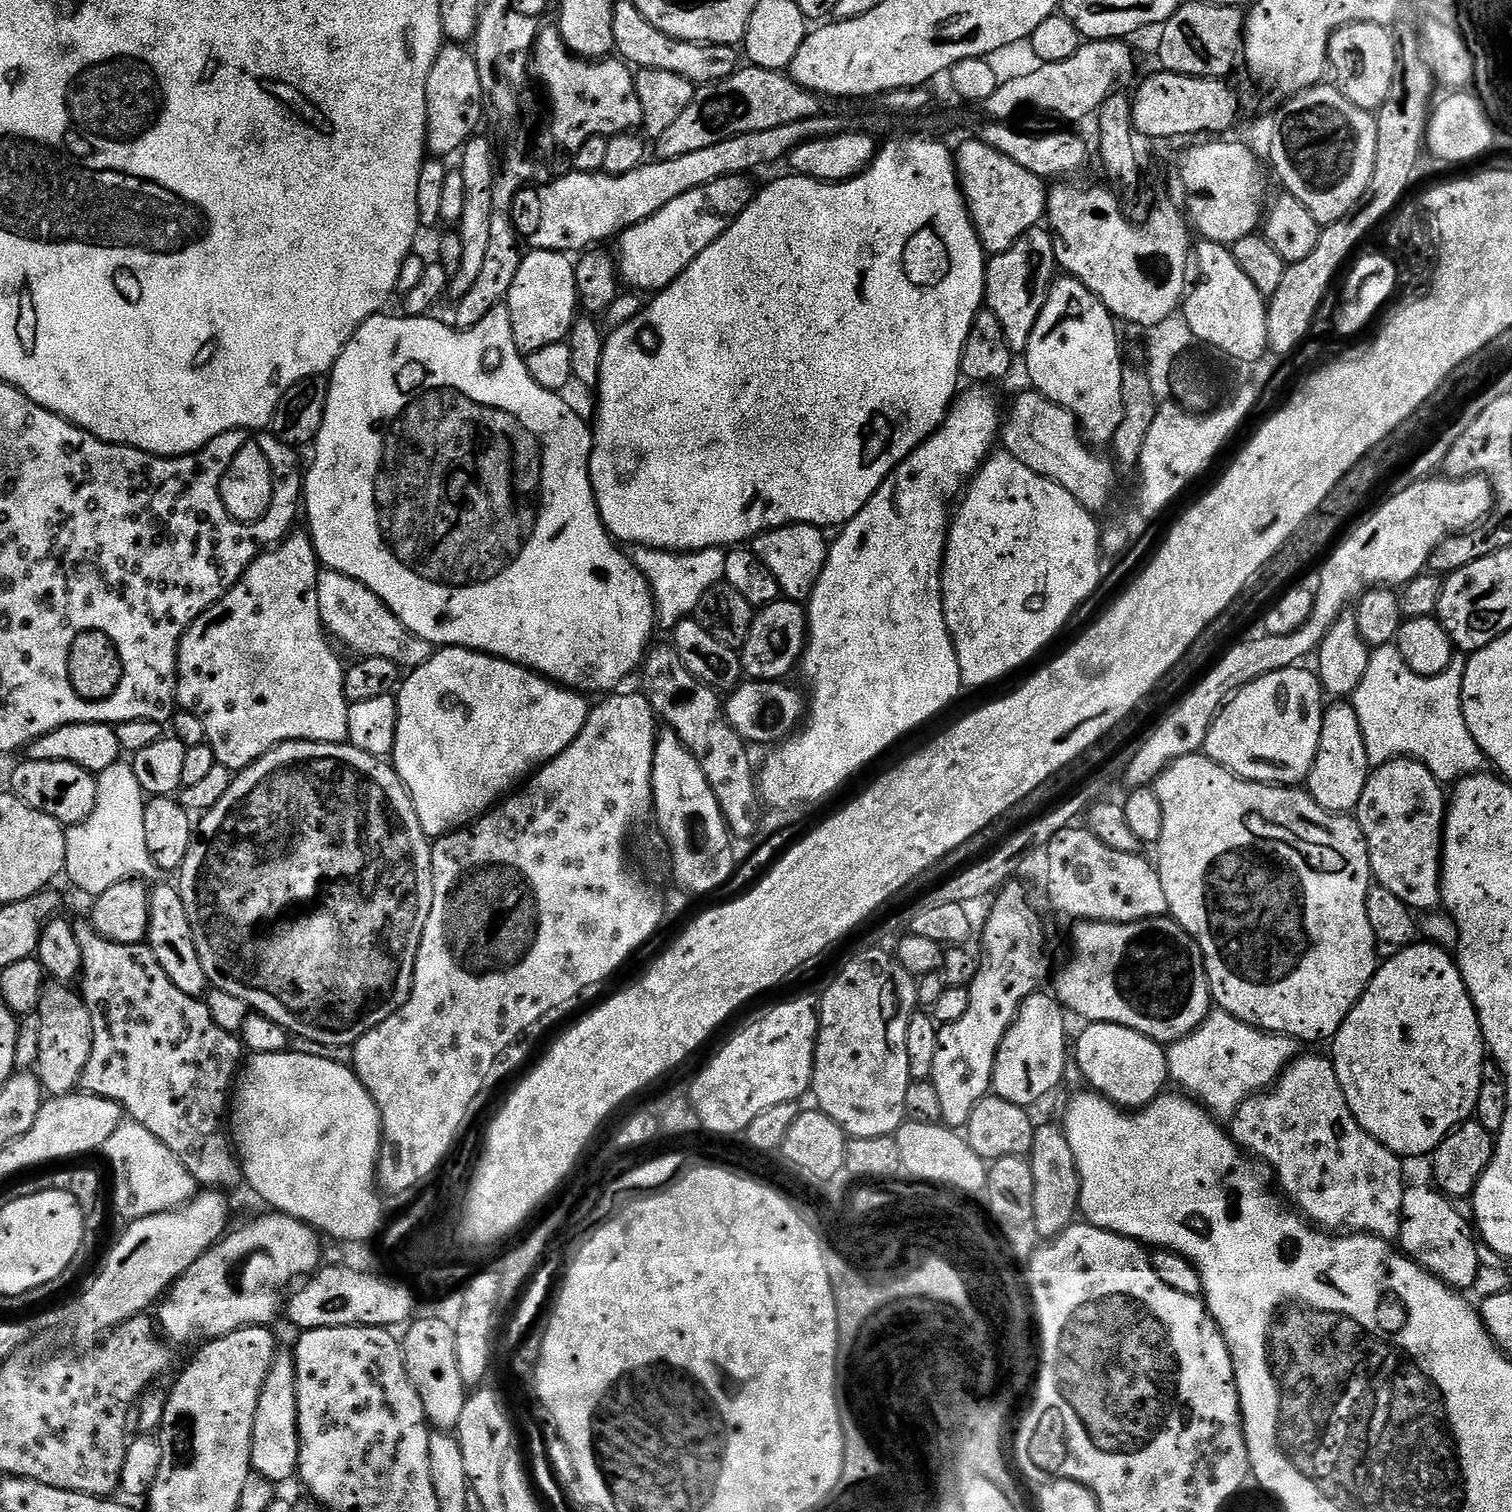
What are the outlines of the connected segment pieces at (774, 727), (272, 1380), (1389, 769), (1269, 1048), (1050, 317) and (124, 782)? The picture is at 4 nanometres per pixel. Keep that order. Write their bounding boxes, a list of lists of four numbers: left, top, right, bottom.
[[725,680,806,744],[252,1351,300,1486],[1354,758,1446,913],[1167,1010,1298,1118],[1022,274,1126,445],[64,760,154,898]]

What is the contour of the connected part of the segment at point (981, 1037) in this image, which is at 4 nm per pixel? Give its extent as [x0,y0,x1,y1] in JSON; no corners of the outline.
[932,879,1044,1130]

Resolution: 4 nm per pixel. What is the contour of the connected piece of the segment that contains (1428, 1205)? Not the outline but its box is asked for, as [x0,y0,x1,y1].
[1398,1184,1481,1288]

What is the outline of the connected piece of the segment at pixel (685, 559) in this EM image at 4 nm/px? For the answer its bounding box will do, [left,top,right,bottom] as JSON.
[630,545,727,630]

